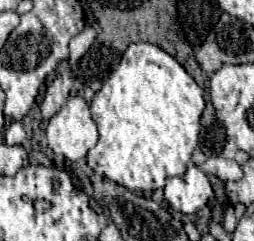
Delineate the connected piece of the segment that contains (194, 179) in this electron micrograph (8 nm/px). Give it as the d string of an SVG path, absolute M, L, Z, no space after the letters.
M190 163L184 175L166 181L164 197L176 211L196 213L214 197L214 189L208 175L196 163Z

